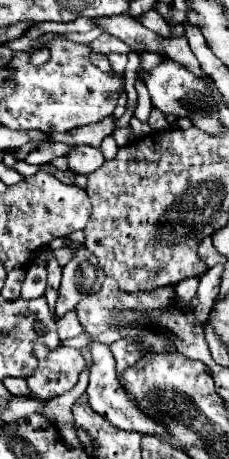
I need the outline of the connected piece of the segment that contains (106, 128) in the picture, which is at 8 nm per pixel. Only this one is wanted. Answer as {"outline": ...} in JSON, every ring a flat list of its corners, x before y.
{"outline":[[107,116,105,120,97,122,97,124,89,124,85,128,73,128,69,132,63,132,63,134,53,134,49,136,51,140,55,142,63,142,63,144,87,144,87,146,97,146,101,144,101,140,105,136,109,136,111,132,115,130,115,118,113,116]]}

